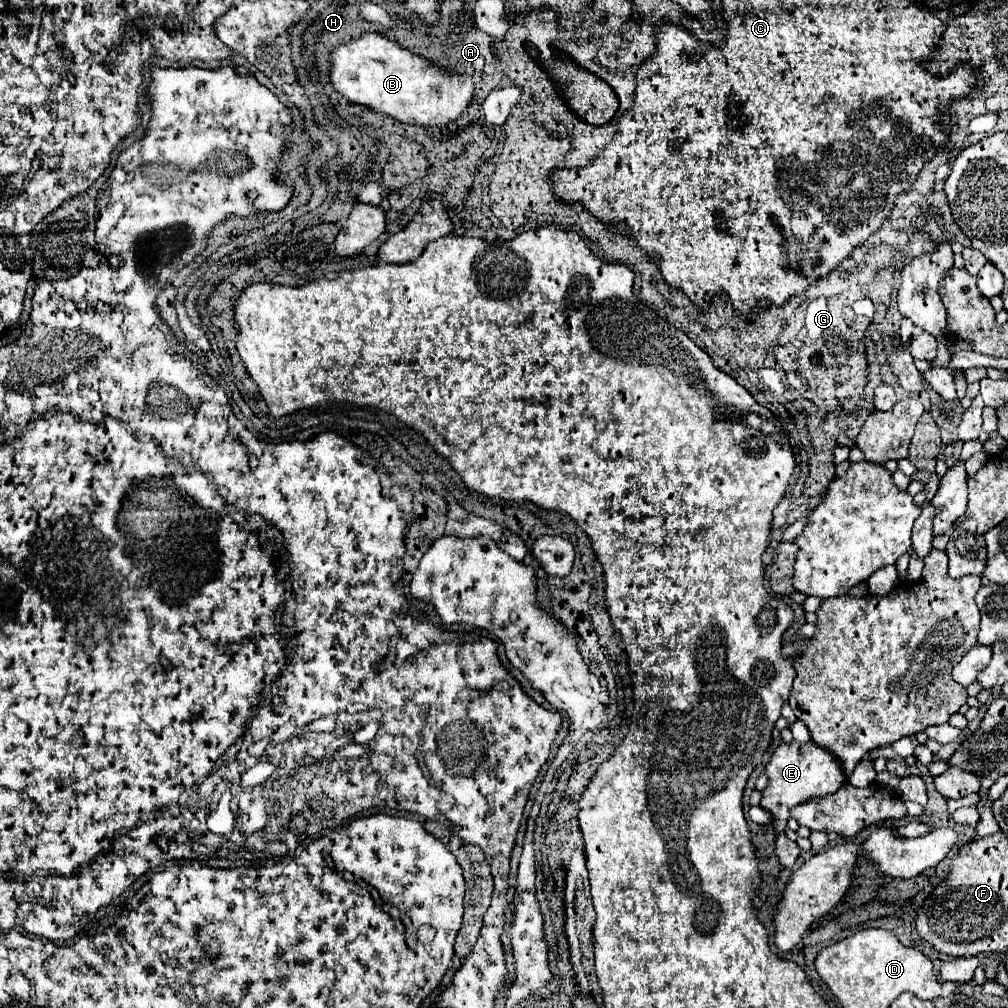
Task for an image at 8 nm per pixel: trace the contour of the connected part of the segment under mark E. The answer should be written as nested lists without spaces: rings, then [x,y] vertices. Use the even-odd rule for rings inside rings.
[[[793,741],[789,745],[781,743],[773,751],[773,755],[765,767],[765,773],[769,777],[769,785],[763,791],[761,807],[765,811],[769,811],[773,817],[773,821],[769,823],[769,829],[775,835],[785,831],[787,821],[791,817],[789,813],[793,807],[807,803],[807,801],[813,801],[817,797],[831,795],[839,787],[843,787],[843,783],[845,783],[845,775],[841,773],[841,765],[837,765],[837,761],[833,761],[833,757],[829,757],[829,753],[825,753],[823,749],[817,749],[817,745],[813,745],[811,741],[809,743]]]

